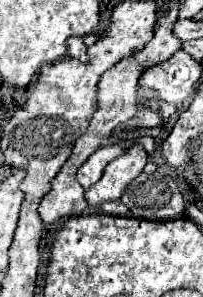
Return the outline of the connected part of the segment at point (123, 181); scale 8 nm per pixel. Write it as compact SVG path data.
M135 142L125 150L123 156L111 160L101 180L85 192L87 204L97 206L107 200L119 200L119 196L129 186L129 182L143 172L143 166L147 164L147 156L149 154L145 152L145 148L139 142Z

